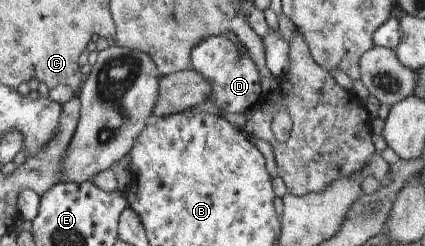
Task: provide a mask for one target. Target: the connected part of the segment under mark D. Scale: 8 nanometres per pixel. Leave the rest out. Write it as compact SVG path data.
M225 34L203 38L190 53L190 66L211 84L212 94L209 98L225 115L249 114L249 111L265 98L262 88L263 72L259 70L244 45L231 41Z

